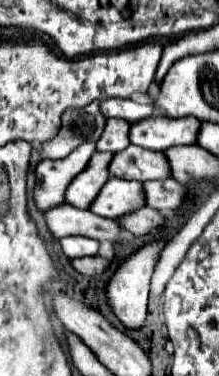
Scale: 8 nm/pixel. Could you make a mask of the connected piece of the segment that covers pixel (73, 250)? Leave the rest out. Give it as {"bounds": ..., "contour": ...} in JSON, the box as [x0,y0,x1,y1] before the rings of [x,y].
{"bounds":[61,236,99,260],"contour":[[[67,236],[67,238],[61,238],[61,248],[73,260],[83,256],[95,256],[99,252],[99,242],[85,236]]]}

